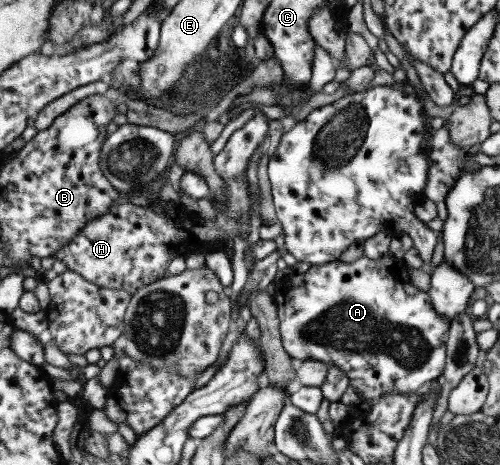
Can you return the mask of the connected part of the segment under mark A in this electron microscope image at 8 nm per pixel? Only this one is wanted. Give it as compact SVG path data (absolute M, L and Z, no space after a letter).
M389 254L373 259L363 256L354 262L343 262L341 259L337 259L322 265L311 265L311 268L303 274L293 272L291 275L287 275L285 279L281 279L270 290L277 306L281 342L283 342L285 352L294 360L325 362L330 367L337 367L339 370L343 370L349 379L349 384L361 394L363 399L368 401L379 400L381 396L393 394L393 392L409 394L409 392L421 390L430 381L437 379L443 374L443 369L445 369L446 365L446 342L450 323L447 320L443 320L437 314L437 310L433 308L433 302L431 302L430 296L411 283L409 270L410 268L406 266L406 263L402 259L398 259L394 255Z

